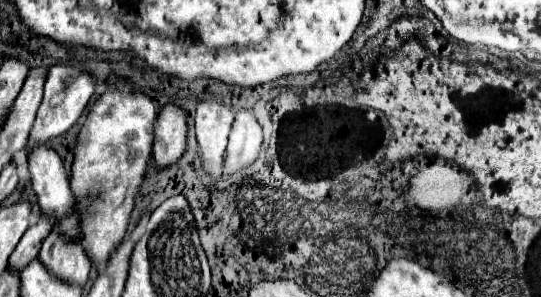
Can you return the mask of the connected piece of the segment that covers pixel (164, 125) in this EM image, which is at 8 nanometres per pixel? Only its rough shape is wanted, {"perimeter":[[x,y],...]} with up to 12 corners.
{"perimeter":[[166,105],[154,123],[152,155],[160,167],[186,147],[184,111]]}

